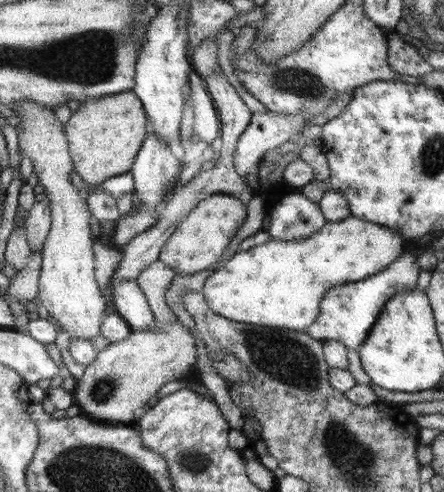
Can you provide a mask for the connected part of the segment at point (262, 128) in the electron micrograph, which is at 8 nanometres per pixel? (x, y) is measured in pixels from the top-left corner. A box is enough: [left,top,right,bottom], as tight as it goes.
[234,109,311,176]

